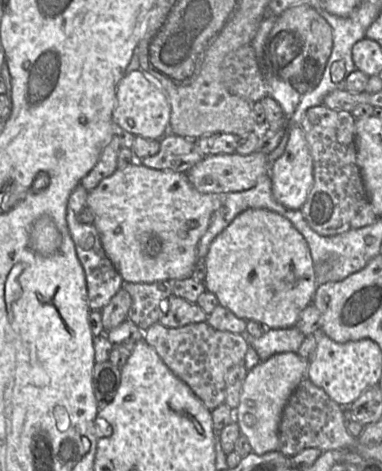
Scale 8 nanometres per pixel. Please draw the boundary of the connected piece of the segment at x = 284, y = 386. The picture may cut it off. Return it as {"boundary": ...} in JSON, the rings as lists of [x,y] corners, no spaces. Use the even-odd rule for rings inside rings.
{"boundary":[[[283,352],[260,361],[248,371],[234,416],[241,433],[248,438],[252,452],[262,455],[278,450],[279,426],[284,407],[301,380],[307,377],[308,366],[309,361],[298,353]]]}

